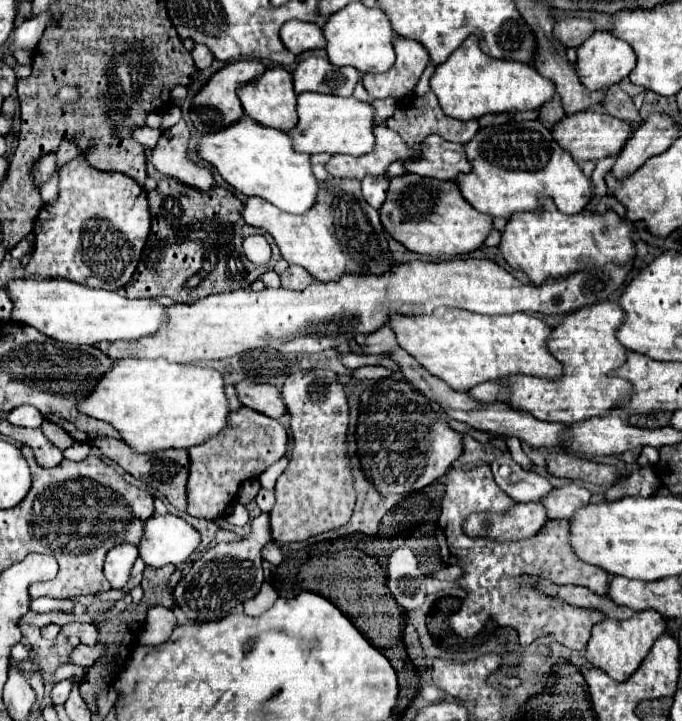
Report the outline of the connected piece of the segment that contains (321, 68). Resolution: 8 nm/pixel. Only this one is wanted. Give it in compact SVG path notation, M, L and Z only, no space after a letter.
M309 56L301 60L293 72L295 92L321 92L321 94L337 94L351 96L353 88L359 80L359 72L351 66L335 68L327 58Z

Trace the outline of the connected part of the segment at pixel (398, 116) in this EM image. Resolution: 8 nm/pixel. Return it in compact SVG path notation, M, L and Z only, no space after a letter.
M427 92L425 96L417 96L417 94L409 94L407 98L403 98L395 110L395 114L385 122L391 130L399 132L403 136L403 140L409 144L409 146L415 146L415 144L421 144L427 136L431 134L439 134L439 136L445 136L445 140L451 140L451 142L459 142L459 144L467 144L479 130L479 124L477 120L469 120L469 122L463 122L463 120L455 120L451 116L445 116L439 102L437 102L437 96L433 92Z

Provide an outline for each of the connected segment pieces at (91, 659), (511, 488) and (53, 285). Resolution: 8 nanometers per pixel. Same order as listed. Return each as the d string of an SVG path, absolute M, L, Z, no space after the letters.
M95 642L93 646L87 644L79 644L73 652L71 652L71 662L73 664L83 664L83 666L93 666L97 660L101 660L105 656L105 644L103 642Z
M509 452L493 460L491 470L499 488L517 502L541 502L553 490L549 478L531 470L523 470L519 464L515 464Z
M11 280L7 292L13 300L15 322L29 324L45 336L67 344L99 344L101 340L137 340L161 330L167 322L167 308L157 298L125 298L117 292L95 290L69 280Z

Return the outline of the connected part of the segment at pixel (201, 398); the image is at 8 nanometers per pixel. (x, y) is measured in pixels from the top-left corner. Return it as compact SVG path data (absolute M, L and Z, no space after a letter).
M119 360L117 368L111 368L97 388L79 404L79 410L91 418L113 424L135 452L157 452L167 448L189 450L221 432L231 412L225 396L225 380L219 370L193 364L171 364L167 360Z

